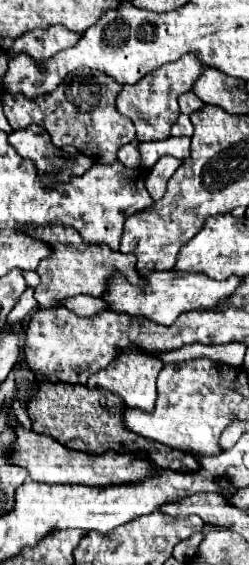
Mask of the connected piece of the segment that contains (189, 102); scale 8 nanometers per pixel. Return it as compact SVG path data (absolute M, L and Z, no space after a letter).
M187 92L187 94L179 96L179 106L181 106L181 112L183 114L191 116L191 114L195 114L203 106L203 102L193 92Z

